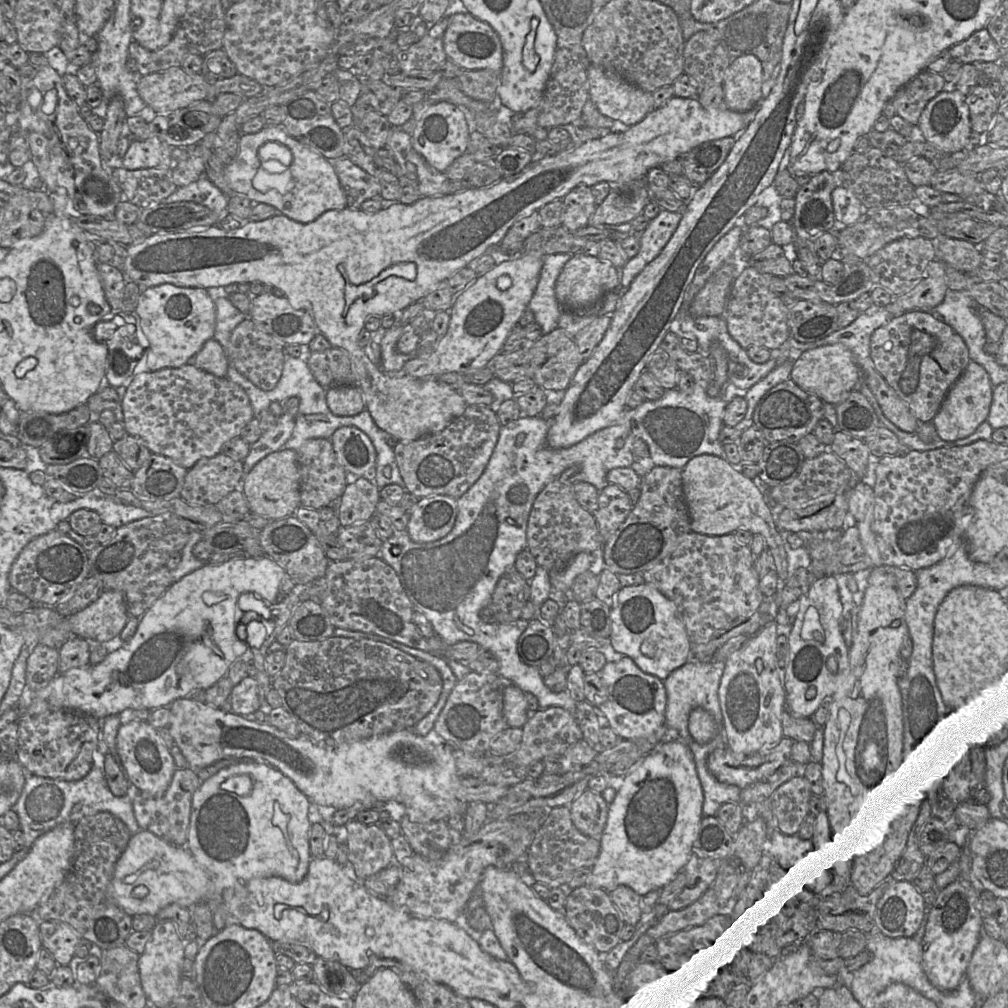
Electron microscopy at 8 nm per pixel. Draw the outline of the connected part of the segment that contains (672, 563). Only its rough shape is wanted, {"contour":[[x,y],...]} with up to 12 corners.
{"contour":[[692,531],[643,576],[691,644],[765,600],[750,547]]}

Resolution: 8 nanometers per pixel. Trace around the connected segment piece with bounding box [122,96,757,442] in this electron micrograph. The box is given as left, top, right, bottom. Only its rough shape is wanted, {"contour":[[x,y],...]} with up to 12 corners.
{"contour":[[672,96],[491,186],[196,226],[127,246],[161,284],[276,287],[411,442],[467,405],[359,345],[573,187],[645,179],[745,130]]}

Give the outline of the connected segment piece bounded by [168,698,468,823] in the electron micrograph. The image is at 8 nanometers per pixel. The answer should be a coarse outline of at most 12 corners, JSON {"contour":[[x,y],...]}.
{"contour":[[177,699],[175,745],[195,770],[250,758],[312,803],[468,806],[455,749],[404,729],[320,746],[267,722]]}

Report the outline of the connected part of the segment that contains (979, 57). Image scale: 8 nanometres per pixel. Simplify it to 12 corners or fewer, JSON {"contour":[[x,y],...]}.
{"contour":[[987,28],[949,48],[962,64],[999,62],[1003,50]]}

